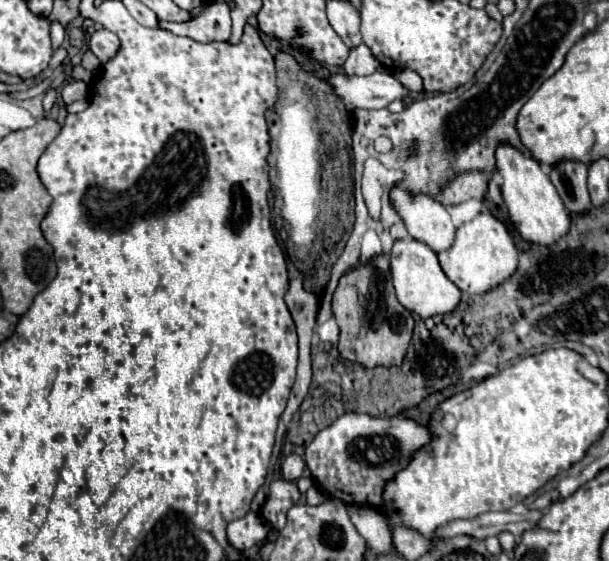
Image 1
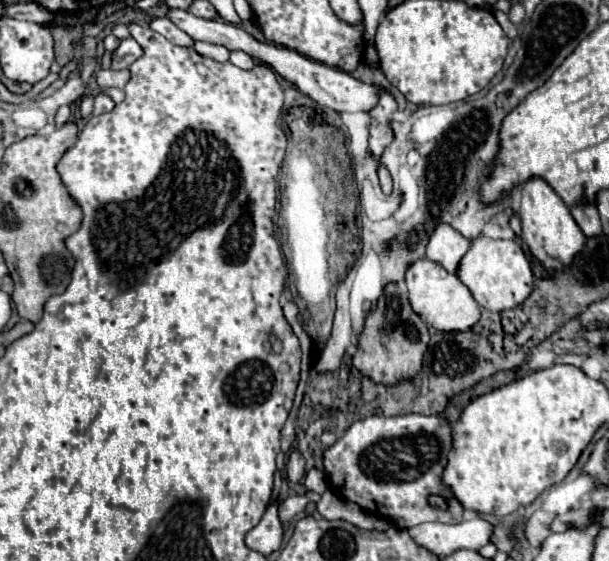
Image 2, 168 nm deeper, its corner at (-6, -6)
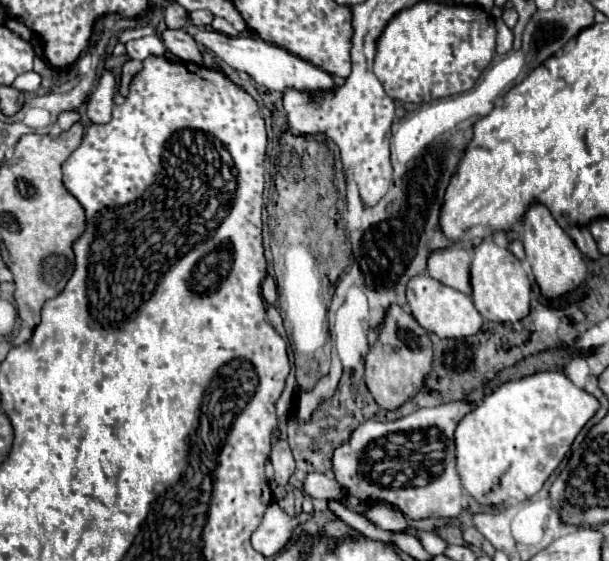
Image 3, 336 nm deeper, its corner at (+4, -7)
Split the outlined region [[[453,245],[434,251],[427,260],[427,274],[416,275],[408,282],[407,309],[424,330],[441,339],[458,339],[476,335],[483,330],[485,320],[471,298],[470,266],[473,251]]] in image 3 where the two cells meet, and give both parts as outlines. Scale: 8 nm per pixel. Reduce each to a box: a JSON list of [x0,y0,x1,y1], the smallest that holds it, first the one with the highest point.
[[427,245,473,296],[407,275,485,339]]

